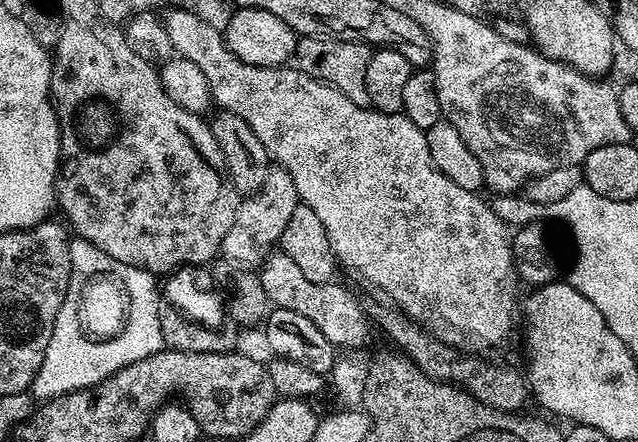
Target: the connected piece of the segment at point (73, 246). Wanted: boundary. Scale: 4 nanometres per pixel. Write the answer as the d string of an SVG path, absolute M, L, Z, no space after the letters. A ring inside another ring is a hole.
M77 237L70 241L70 280L68 281L68 293L60 305L60 313L56 313L56 325L52 329L52 341L48 341L48 353L44 353L44 365L34 378L33 394L39 395L39 400L57 399L59 395L67 395L73 391L82 391L85 387L95 387L112 377L120 369L132 365L136 361L144 361L144 357L152 357L152 353L163 350L164 344L160 333L160 313L158 304L159 280L151 271L136 269L132 265L118 265L116 257L108 257L104 249L96 249L86 239ZM96 271L120 271L122 277L126 277L130 299L132 299L132 323L128 325L126 333L118 337L118 341L112 341L108 345L94 345L88 343L78 333L76 323L76 301L78 301L78 287L86 279L86 275Z

